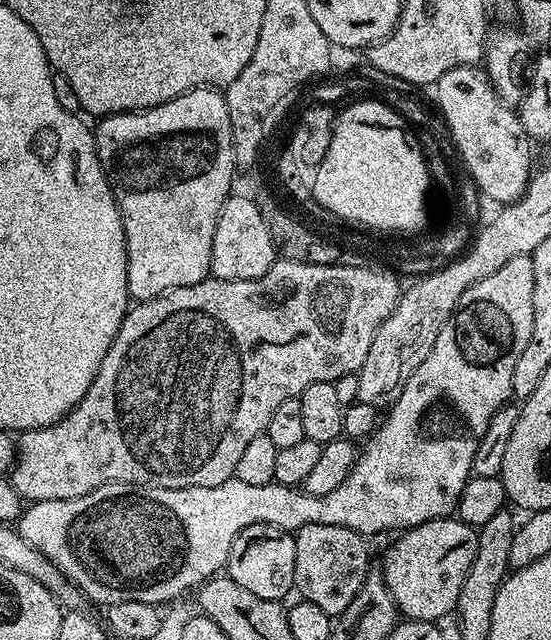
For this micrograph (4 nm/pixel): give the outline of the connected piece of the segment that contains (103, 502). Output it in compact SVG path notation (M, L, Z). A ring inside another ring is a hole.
M514 256L512 260L505 262L505 266L501 266L501 270L497 270L497 274L489 274L489 278L481 278L481 282L472 286L465 303L455 309L455 313L447 319L447 325L441 330L441 334L437 334L437 342L433 342L433 350L427 355L425 362L421 362L421 366L417 366L417 370L413 370L413 374L407 377L405 386L401 390L401 398L397 398L395 403L390 405L388 412L391 413L388 416L386 413L382 417L379 427L366 441L365 447L367 449L364 452L362 449L358 453L355 465L351 467L351 473L347 475L345 482L341 482L341 486L337 486L337 490L333 490L329 494L309 496L298 487L286 488L283 484L274 482L265 486L252 486L234 478L221 482L221 486L197 486L196 488L153 488L133 484L107 484L81 498L34 502L30 506L24 507L17 521L18 534L21 538L25 538L25 542L33 545L45 558L49 558L49 562L53 562L53 566L57 566L57 570L61 570L61 574L67 581L75 585L88 601L96 600L100 606L125 602L126 600L149 602L156 606L163 606L166 600L175 600L182 592L187 592L190 588L192 590L198 589L204 580L210 580L216 574L222 573L226 569L229 550L233 546L237 534L241 534L241 530L245 530L254 524L277 526L292 534L298 532L301 526L309 526L310 524L345 526L354 532L362 532L364 537L372 538L371 536L377 535L378 532L391 532L394 528L399 528L398 530L416 528L417 525L430 520L450 517L456 511L468 480L473 476L471 471L473 454L481 442L487 423L504 404L508 403L511 396L513 366L517 366L517 358L521 358L521 350L525 350L525 346L529 346L529 338L533 334L534 281L535 275L533 274L531 256Z

